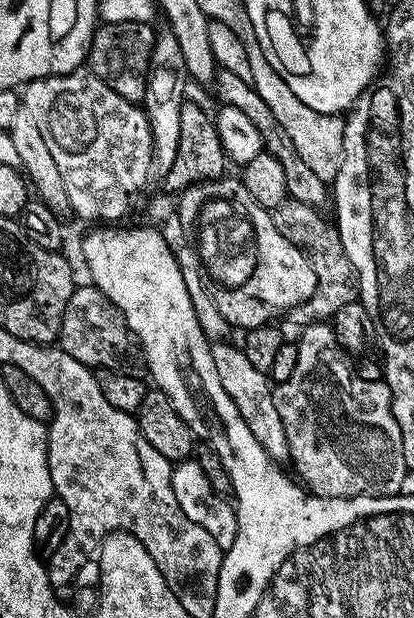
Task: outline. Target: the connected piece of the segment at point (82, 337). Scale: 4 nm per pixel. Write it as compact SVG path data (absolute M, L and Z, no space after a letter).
M73 287L72 297L62 314L59 347L70 358L78 358L87 368L93 370L115 370L140 374L145 371L144 349L130 330L123 312L98 287Z

